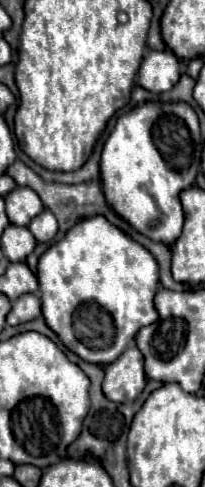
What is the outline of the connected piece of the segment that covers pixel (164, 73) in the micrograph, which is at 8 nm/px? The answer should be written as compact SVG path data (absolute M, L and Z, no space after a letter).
M149 50L141 62L137 82L151 92L165 92L179 80L179 58L167 50Z

